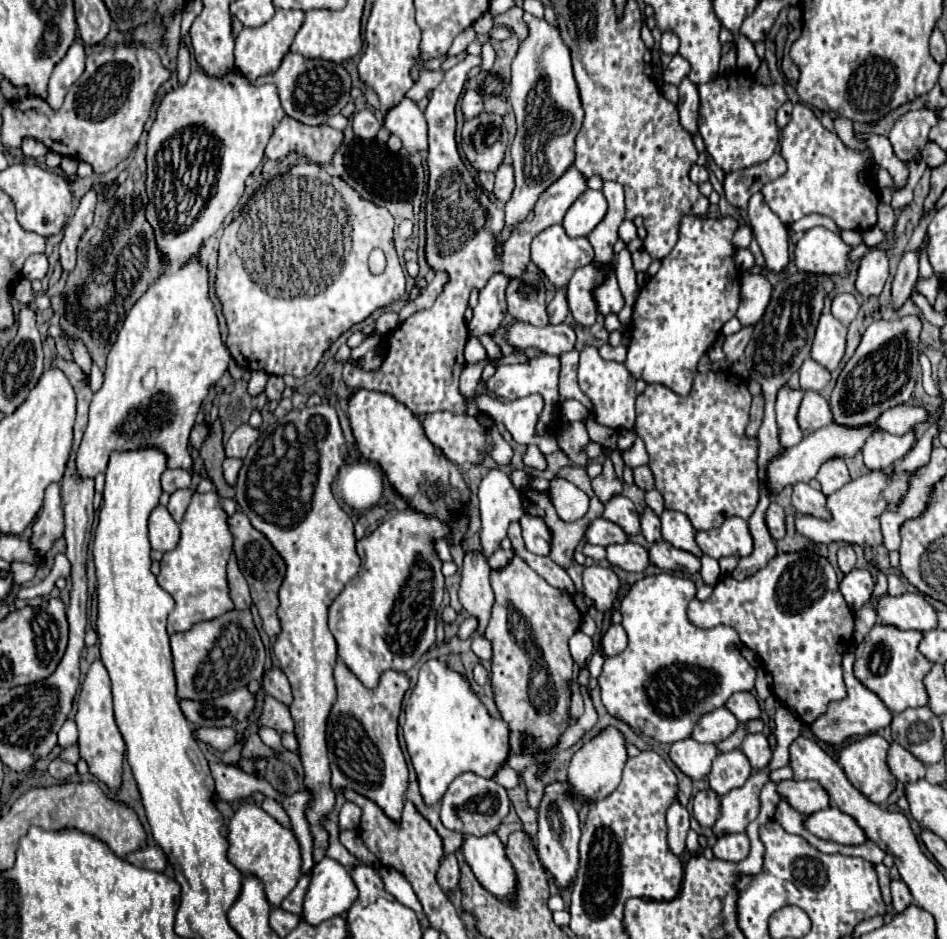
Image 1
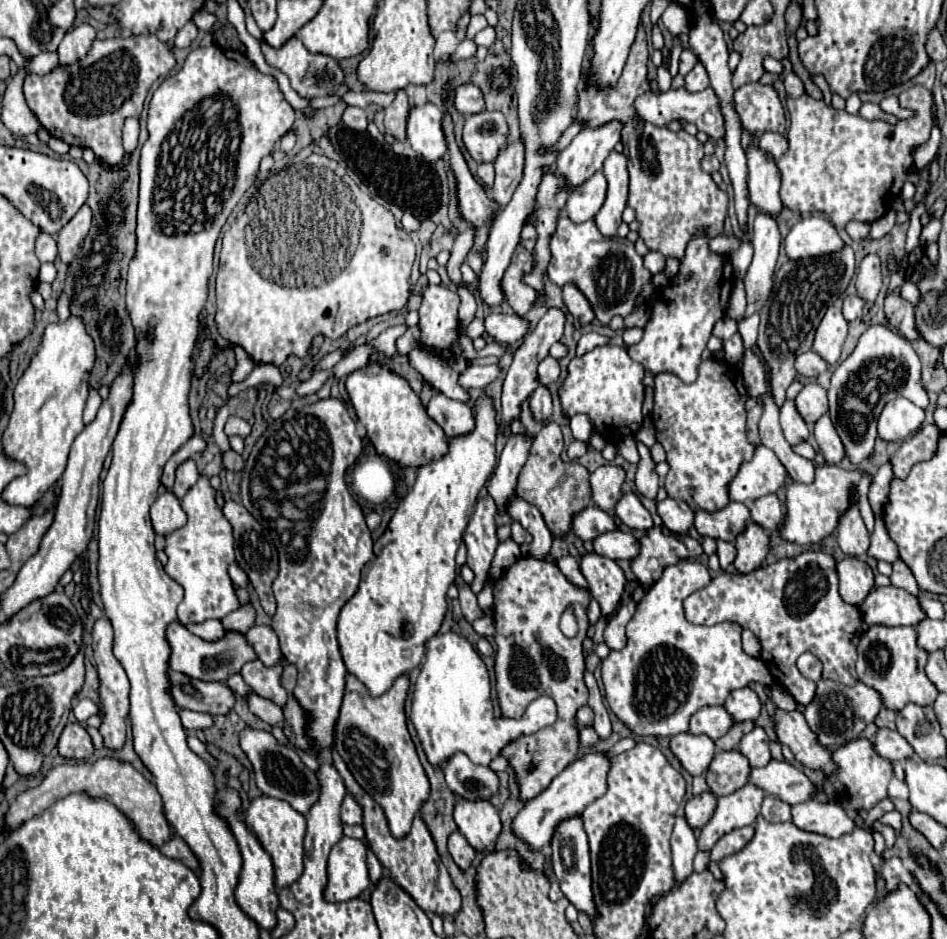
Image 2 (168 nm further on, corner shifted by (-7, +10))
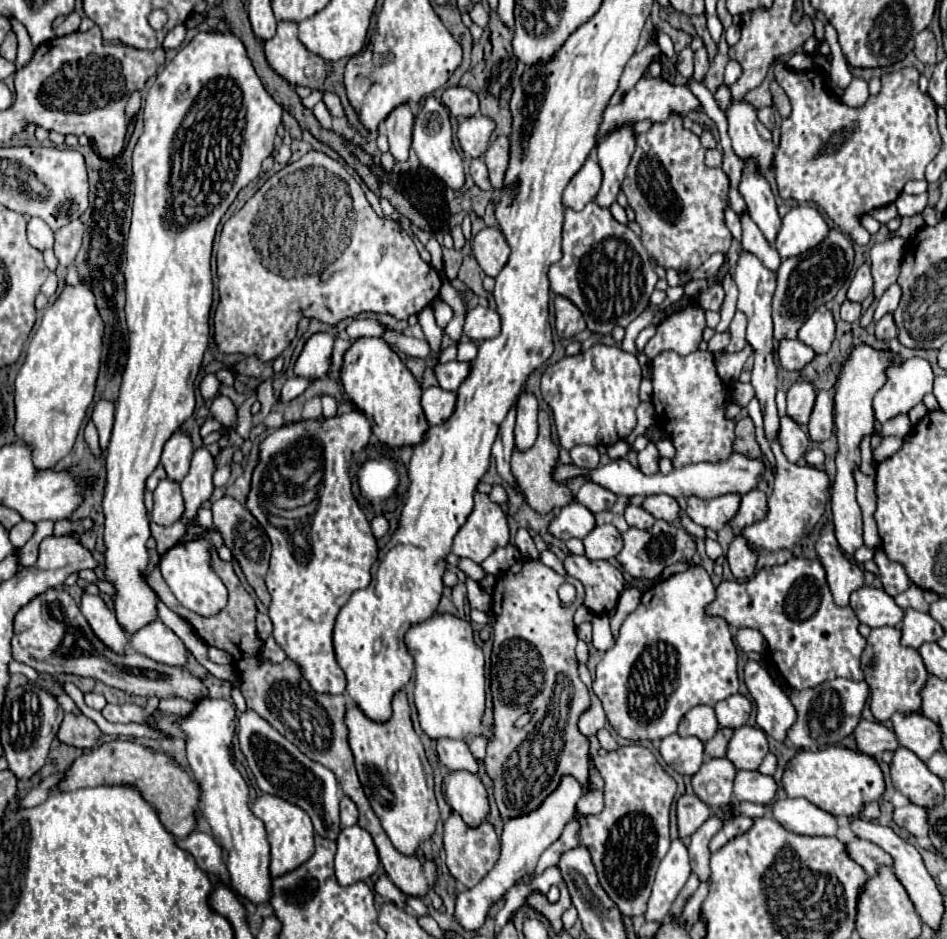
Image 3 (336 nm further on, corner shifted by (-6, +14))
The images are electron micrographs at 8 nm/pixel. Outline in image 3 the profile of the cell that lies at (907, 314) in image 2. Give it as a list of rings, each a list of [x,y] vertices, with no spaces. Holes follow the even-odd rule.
[[[891,314],[883,316],[881,322],[875,326],[875,338],[881,340],[881,342],[889,342],[897,336],[897,330],[895,330],[895,322],[891,318]]]

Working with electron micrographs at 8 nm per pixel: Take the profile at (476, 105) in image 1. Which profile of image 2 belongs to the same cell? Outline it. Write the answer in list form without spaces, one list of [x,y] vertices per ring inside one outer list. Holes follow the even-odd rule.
[[[464,84],[460,88],[456,88],[456,96],[454,96],[454,106],[464,114],[476,114],[484,110],[484,94],[478,86],[474,84]]]

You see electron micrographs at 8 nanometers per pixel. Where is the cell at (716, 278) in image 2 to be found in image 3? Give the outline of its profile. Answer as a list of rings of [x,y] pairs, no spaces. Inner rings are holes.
[[[687,306],[669,318],[665,318],[657,334],[645,346],[645,354],[655,358],[663,350],[673,350],[677,354],[691,354],[701,344],[701,334],[705,328],[705,314],[699,306]]]

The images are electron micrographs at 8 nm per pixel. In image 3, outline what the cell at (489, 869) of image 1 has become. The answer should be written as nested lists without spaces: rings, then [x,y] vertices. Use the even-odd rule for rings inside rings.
[[[457,770],[445,776],[445,800],[469,826],[477,826],[489,814],[487,790],[477,774]]]

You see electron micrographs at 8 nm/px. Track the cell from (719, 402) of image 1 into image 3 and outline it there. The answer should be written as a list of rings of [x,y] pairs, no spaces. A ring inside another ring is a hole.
[[[695,350],[687,356],[661,352],[651,360],[651,380],[657,424],[665,430],[665,436],[677,448],[673,466],[685,466],[693,462],[721,462],[733,454],[731,446],[735,442],[735,424],[733,420],[725,418],[731,392],[719,378],[715,360],[709,352]]]

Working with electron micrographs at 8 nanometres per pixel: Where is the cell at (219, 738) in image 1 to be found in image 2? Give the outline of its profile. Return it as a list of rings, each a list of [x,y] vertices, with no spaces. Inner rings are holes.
[[[180,710],[180,718],[182,718],[182,726],[186,730],[206,730],[214,724],[210,714],[204,712],[194,712],[194,710]]]

